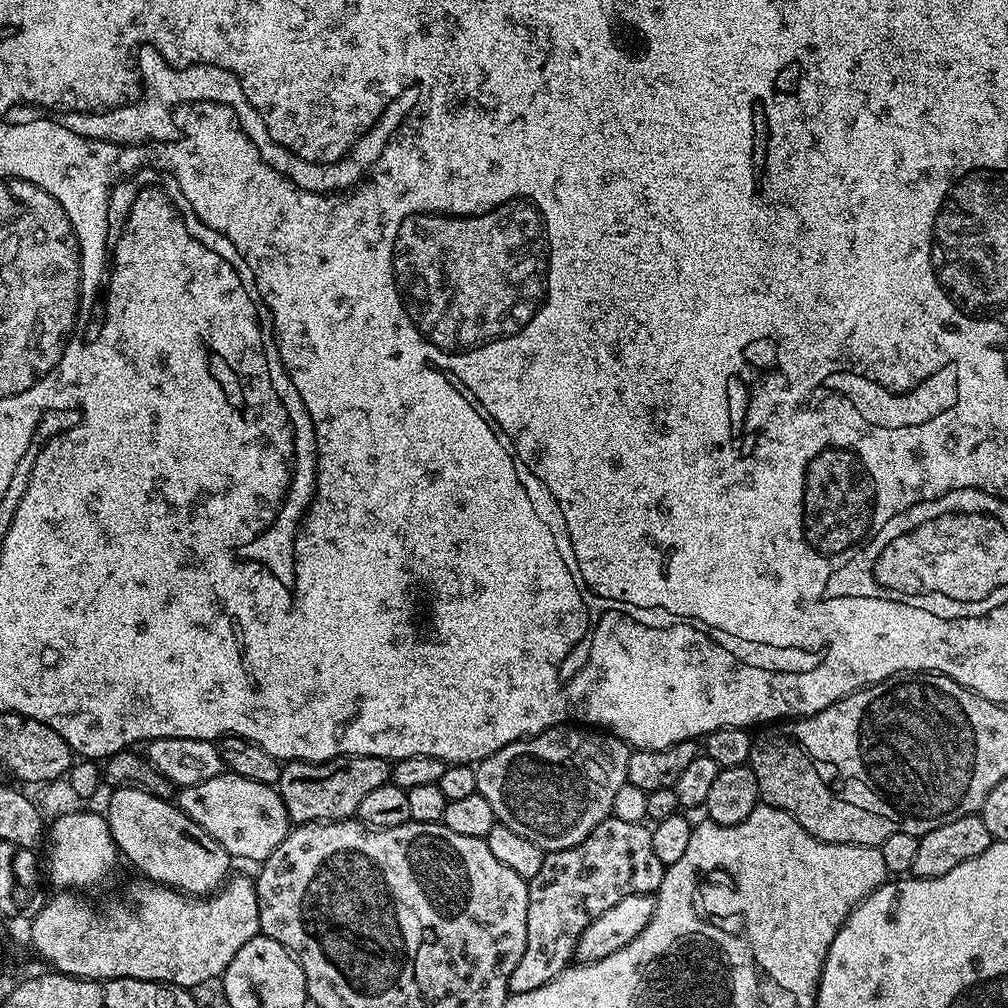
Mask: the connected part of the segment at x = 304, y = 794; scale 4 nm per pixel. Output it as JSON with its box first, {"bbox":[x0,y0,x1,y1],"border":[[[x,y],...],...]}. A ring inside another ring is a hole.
{"bbox":[278,756,392,825],"border":[[[339,756],[321,764],[293,760],[280,769],[278,791],[293,825],[347,820],[356,816],[358,806],[366,794],[389,783],[391,774],[392,764],[373,756]]]}

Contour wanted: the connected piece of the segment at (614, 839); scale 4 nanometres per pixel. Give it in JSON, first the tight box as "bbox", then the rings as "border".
{"bbox":[509,815,665,996],"border":[[[614,815],[598,822],[598,826],[594,826],[594,830],[590,830],[590,834],[586,834],[586,838],[578,842],[578,846],[547,853],[538,874],[534,874],[534,878],[528,881],[526,950],[518,961],[518,966],[514,966],[514,974],[510,974],[509,993],[514,996],[526,996],[530,990],[544,988],[546,982],[557,979],[560,973],[573,963],[578,938],[582,938],[582,930],[586,930],[586,926],[590,926],[590,922],[594,922],[598,914],[606,914],[610,906],[622,902],[622,898],[659,892],[660,885],[664,883],[665,867],[662,862],[658,862],[658,857],[654,854],[649,825],[622,822],[622,818]]]}

